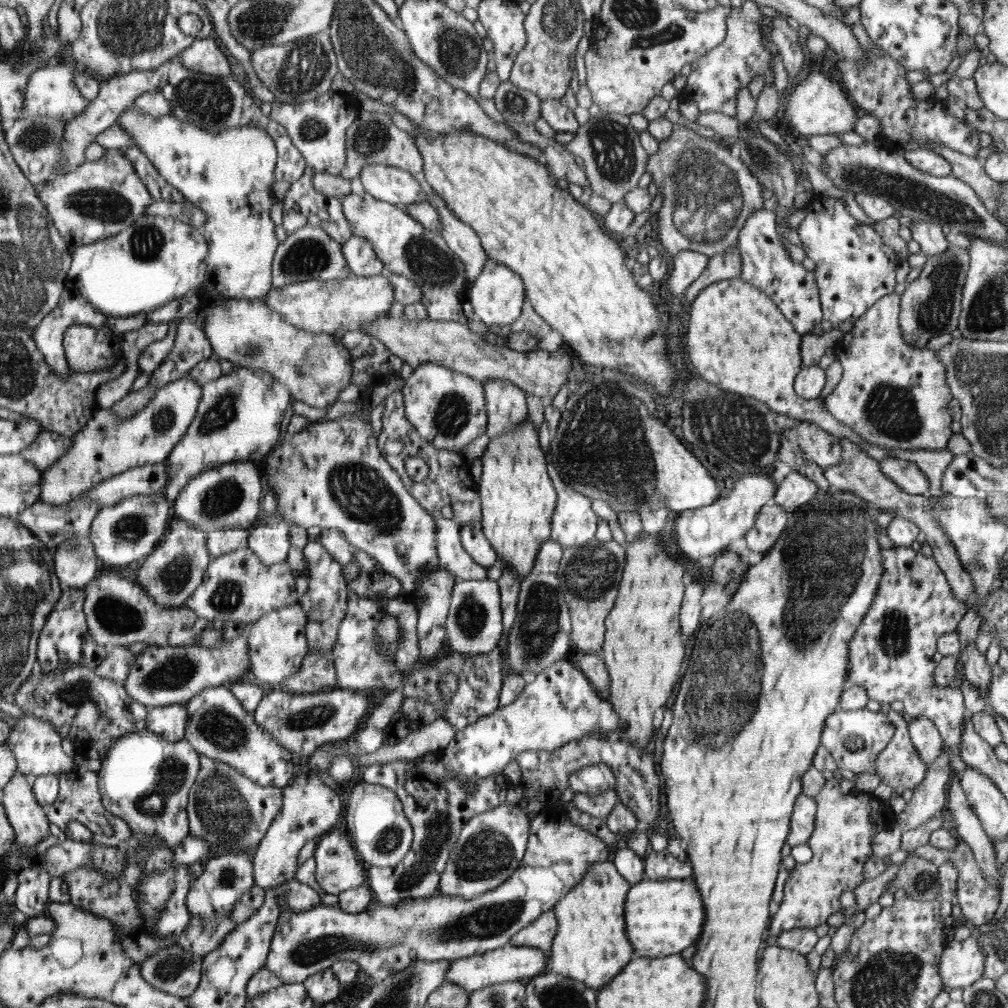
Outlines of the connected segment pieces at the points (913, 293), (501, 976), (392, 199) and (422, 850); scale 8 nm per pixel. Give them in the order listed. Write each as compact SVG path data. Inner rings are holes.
M953 243L948 249L936 255L927 255L927 261L920 275L910 283L901 295L899 314L900 329L904 341L914 347L926 347L932 337L954 332L959 325L962 287L969 269L968 245L961 248Z
M506 944L502 949L490 950L489 953L475 955L474 957L457 958L449 964L445 975L445 983L458 986L466 992L474 992L499 983L532 979L542 975L548 969L546 956L538 949L528 946L512 946Z
M382 164L364 166L360 180L366 192L384 202L404 208L410 204L426 202L426 192L410 171Z
M396 759L384 764L369 766L362 774L362 780L370 784L380 784L393 790L404 804L406 818L413 825L416 839L406 853L405 860L394 867L366 866L366 876L378 904L395 906L405 899L431 897L438 890L440 874L450 858L452 846L458 840L464 825L474 816L499 807L506 802L506 794L516 786L502 773L490 777L468 776L448 769L450 777L434 777L424 772L412 772L411 761ZM472 782L474 792L464 784Z

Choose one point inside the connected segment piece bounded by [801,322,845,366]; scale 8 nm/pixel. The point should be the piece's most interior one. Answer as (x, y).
(813, 346)

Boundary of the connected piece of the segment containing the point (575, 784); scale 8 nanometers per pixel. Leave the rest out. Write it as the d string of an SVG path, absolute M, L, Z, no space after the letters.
M594 764L571 773L569 787L578 794L600 794L614 789L616 783L606 764Z

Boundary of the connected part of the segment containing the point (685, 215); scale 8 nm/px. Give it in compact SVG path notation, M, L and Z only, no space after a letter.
M675 125L670 137L659 144L658 152L648 155L645 171L650 172L651 181L662 192L662 207L657 212L658 234L668 254L676 257L676 254L684 250L692 250L706 254L710 259L716 254L729 252L732 246L738 247L738 235L748 216L764 208L764 187L760 185L758 177L746 167L737 148L726 146L720 136L701 136L686 125Z

